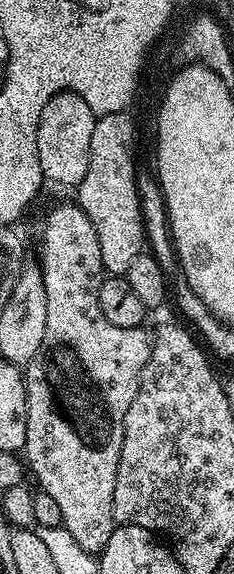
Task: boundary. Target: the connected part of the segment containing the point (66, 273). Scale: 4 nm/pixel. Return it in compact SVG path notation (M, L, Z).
M53 205L41 221L41 261L43 287L47 295L47 327L43 343L33 356L25 374L27 391L27 439L23 450L30 474L37 476L40 488L63 511L63 526L83 551L100 554L115 528L113 496L119 455L123 447L123 419L127 407L135 399L141 382L141 372L151 355L150 334L144 328L128 329L107 323L99 305L99 287L103 280L99 235L91 227L91 219L80 205Z

